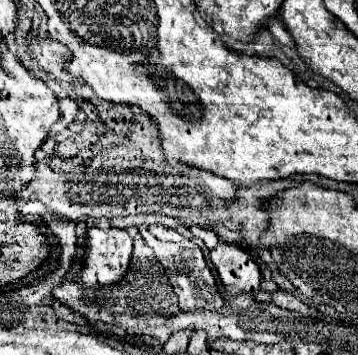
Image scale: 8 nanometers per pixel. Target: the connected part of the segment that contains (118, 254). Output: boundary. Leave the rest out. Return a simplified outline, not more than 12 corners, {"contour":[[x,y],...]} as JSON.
{"contour":[[88,228],[80,282],[124,278],[132,238],[120,228]]}

